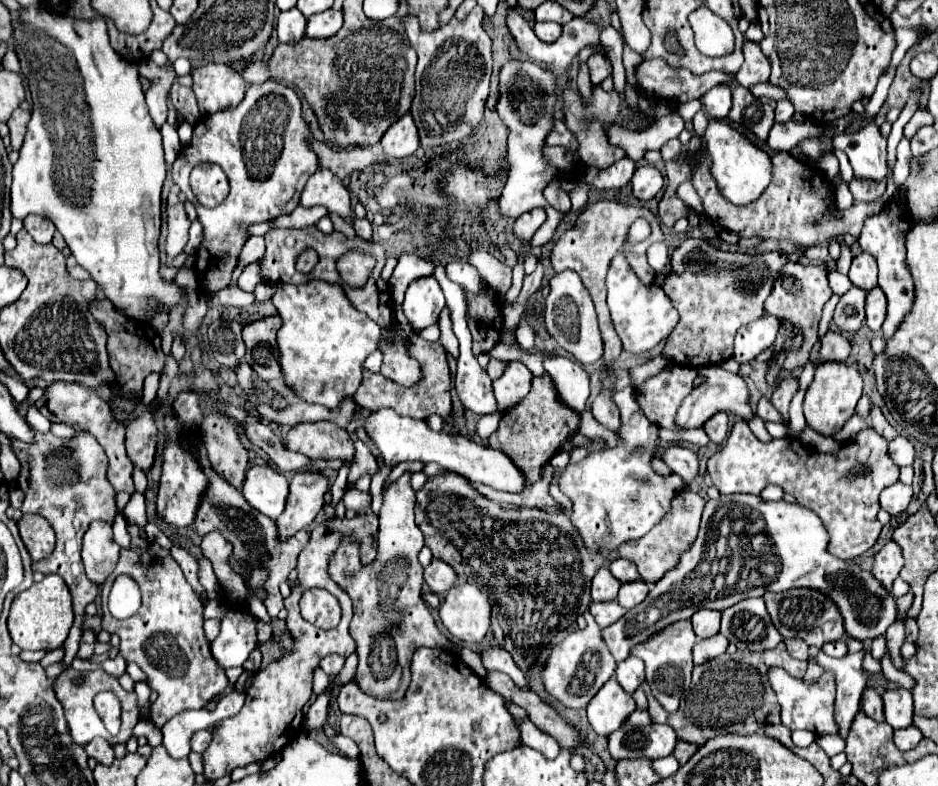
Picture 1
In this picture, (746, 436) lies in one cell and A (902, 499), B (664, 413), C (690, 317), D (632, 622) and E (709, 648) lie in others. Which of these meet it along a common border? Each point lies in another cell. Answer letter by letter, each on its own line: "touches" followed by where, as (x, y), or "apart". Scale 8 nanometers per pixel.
A: touches (880, 492)
B: apart
C: apart
D: touches (826, 532)
E: apart

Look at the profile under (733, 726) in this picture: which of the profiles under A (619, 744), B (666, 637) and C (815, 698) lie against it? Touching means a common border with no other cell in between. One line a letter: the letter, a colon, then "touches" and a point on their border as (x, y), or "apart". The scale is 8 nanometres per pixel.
A: touches (668, 724)
B: touches (657, 700)
C: touches (774, 690)

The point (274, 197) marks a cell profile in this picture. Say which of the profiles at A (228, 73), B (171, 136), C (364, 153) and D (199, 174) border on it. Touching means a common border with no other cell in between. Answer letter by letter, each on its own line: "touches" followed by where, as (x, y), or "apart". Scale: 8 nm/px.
A: touches (228, 107)
B: touches (177, 155)
C: touches (312, 151)
D: touches (194, 194)

